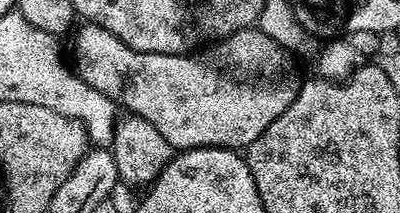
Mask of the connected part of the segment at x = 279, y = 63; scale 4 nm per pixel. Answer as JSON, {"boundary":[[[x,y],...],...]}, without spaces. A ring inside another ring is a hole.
{"boundary":[[[88,23],[76,35],[76,44],[72,47],[72,55],[76,58],[74,62],[74,70],[82,81],[86,81],[86,85],[90,85],[94,89],[98,89],[98,93],[105,95],[107,99],[111,99],[113,103],[121,108],[127,109],[131,114],[145,118],[146,121],[154,125],[162,137],[169,142],[174,149],[187,149],[190,147],[227,147],[229,149],[247,149],[250,144],[256,140],[262,132],[270,126],[277,117],[284,112],[294,101],[298,90],[298,79],[292,76],[292,67],[288,64],[286,51],[257,29],[249,29],[240,31],[236,35],[229,35],[227,39],[217,42],[209,51],[204,51],[201,55],[197,53],[185,53],[182,55],[159,55],[158,53],[146,53],[145,51],[135,51],[130,49],[118,37],[114,37],[114,33],[107,31],[105,27],[99,27],[96,23]]]}

